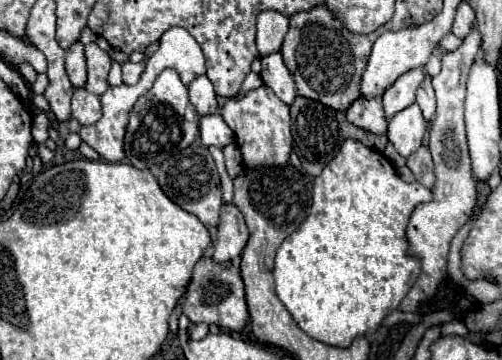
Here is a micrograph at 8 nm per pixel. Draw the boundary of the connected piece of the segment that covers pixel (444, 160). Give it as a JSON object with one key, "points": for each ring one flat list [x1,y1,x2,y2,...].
{"points":[[473,27,457,51,443,55,441,73,431,77,435,99,437,99,437,111,435,111,435,119,429,123,427,147,431,151,433,163,435,163,435,187,433,187,433,201,425,203,425,205,417,205,409,219,409,225,407,225,409,249,411,249,411,253,415,253,421,259,423,271,421,271,417,283,407,293,407,297,401,301,401,311,417,309,417,305,423,299,431,297,437,291,437,285,441,283,441,279,447,273,447,253,449,253,451,239,467,223,467,219,473,213,475,201,477,201,475,179,471,173,471,161,469,161,467,137,465,137,463,103,465,103,465,87,467,87,469,69,479,53,479,45,481,45,481,35]]}

